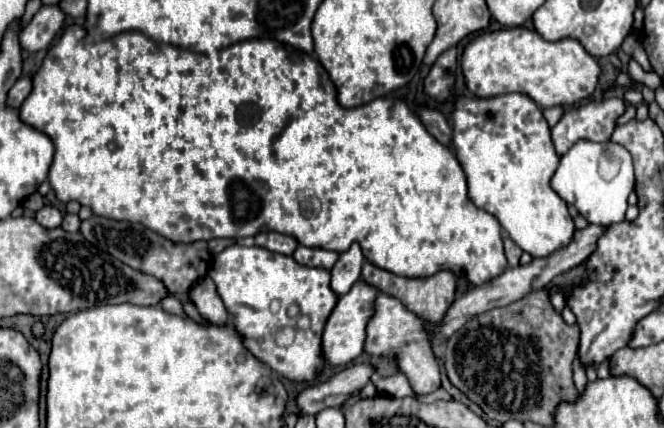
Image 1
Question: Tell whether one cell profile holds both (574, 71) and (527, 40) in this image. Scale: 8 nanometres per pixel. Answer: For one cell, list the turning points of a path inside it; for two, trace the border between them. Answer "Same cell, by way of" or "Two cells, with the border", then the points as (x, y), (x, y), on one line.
Same cell, by way of (549, 48), (531, 48)

